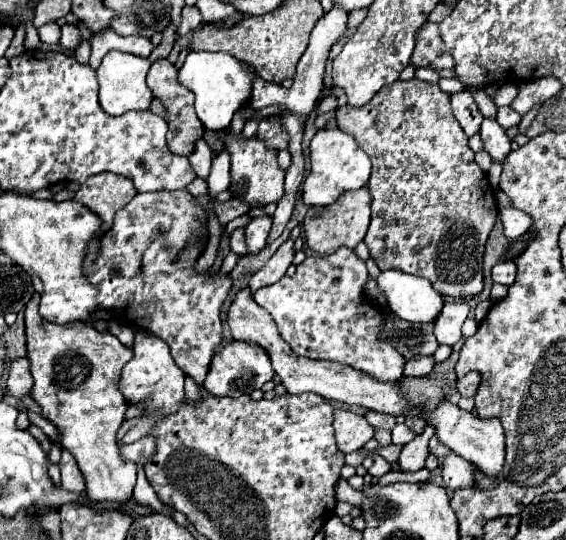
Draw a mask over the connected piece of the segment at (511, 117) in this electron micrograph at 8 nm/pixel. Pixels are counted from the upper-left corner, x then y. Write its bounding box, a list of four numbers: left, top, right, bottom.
[495,107,521,129]

